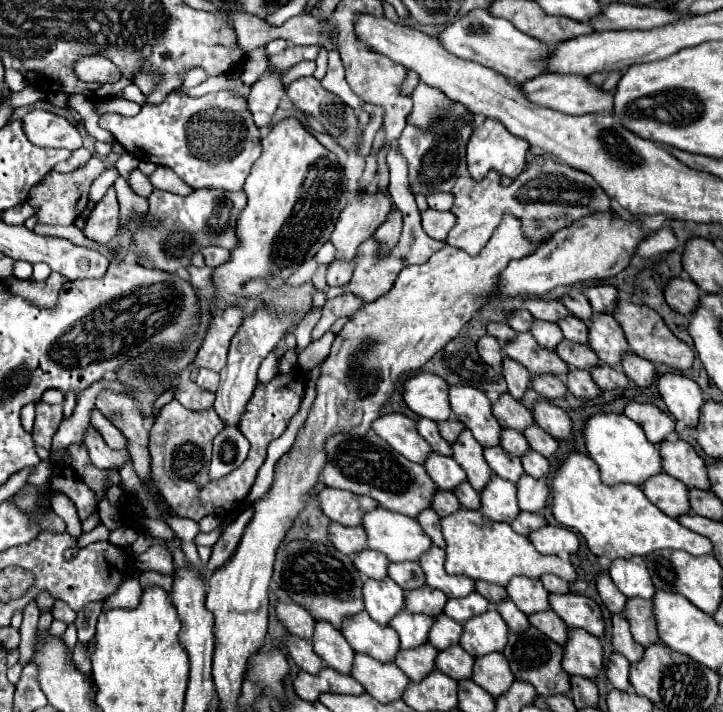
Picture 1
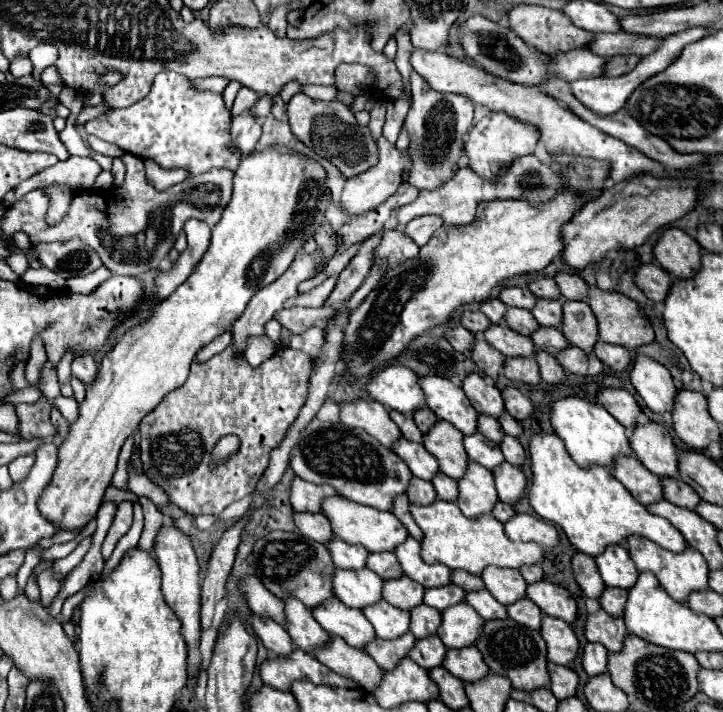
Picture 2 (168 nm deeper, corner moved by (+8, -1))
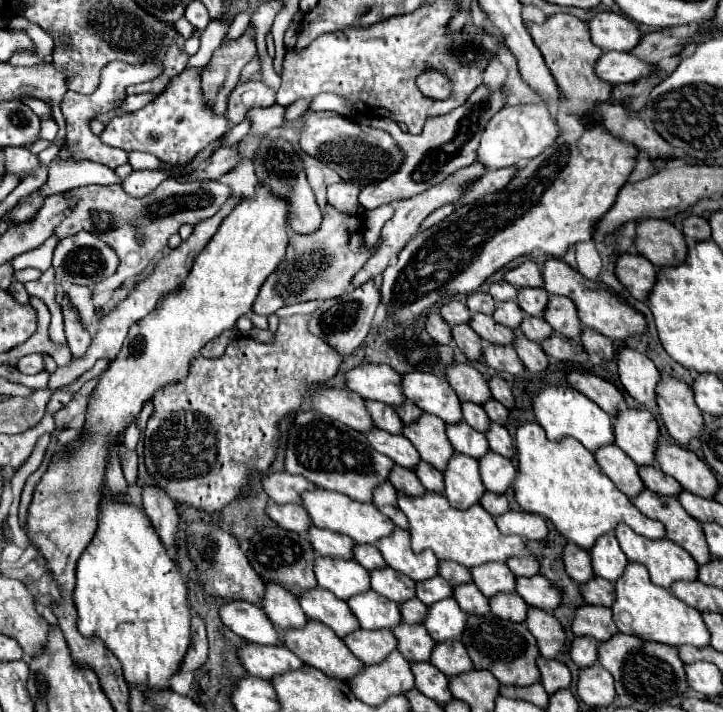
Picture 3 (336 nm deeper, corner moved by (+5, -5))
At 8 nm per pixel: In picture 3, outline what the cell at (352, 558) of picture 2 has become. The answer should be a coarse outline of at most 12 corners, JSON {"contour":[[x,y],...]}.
{"contour":[[307,529],[313,551],[351,559],[355,541],[343,533]]}

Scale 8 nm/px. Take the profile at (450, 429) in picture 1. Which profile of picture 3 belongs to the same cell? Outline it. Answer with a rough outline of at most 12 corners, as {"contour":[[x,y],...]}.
{"contour":[[411,401],[393,405],[403,423],[415,421],[421,415],[417,405]]}

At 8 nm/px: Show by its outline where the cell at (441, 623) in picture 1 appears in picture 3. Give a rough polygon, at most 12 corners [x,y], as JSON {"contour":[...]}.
{"contour":[[417,597],[399,603],[405,623],[421,623],[427,607]]}

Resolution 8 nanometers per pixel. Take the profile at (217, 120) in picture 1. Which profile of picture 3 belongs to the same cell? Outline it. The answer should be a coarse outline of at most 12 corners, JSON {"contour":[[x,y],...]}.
{"contour":[[197,69],[147,107],[113,117],[101,141],[191,161],[229,129],[203,103]]}

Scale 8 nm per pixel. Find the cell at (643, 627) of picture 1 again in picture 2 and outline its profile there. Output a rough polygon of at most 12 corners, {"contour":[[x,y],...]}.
{"contour":[[606,587],[600,605],[612,617],[624,615],[626,589]]}

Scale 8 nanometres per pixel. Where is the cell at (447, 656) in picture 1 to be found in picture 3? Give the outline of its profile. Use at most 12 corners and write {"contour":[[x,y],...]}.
{"contour":[[421,623],[391,633],[407,661],[429,661],[433,641]]}

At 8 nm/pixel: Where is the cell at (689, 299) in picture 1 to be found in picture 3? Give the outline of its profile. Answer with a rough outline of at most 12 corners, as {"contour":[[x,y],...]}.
{"contour":[[621,253],[617,279],[645,301],[655,267],[637,253]]}

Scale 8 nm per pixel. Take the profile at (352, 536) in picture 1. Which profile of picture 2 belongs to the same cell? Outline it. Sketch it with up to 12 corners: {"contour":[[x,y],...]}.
{"contour":[[294,513],[300,533],[312,541],[334,539],[322,513]]}

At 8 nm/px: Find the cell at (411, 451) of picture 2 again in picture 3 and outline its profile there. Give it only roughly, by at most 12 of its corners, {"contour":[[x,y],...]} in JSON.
{"contour":[[363,431],[375,451],[413,469],[419,453],[403,435]]}

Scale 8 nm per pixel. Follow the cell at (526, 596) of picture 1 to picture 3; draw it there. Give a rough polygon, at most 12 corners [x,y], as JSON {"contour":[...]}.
{"contour":[[505,563],[471,569],[473,583],[485,597],[515,589],[515,575]]}

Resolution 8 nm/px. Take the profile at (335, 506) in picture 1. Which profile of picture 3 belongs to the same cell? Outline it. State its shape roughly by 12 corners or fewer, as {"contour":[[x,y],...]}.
{"contour":[[287,471],[261,477],[275,503],[301,503],[299,493],[311,481]]}

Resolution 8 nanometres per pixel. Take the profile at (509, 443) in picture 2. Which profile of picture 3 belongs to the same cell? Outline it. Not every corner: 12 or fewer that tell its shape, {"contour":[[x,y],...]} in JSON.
{"contour":[[491,421],[485,431],[489,447],[513,457],[515,447],[503,425]]}

